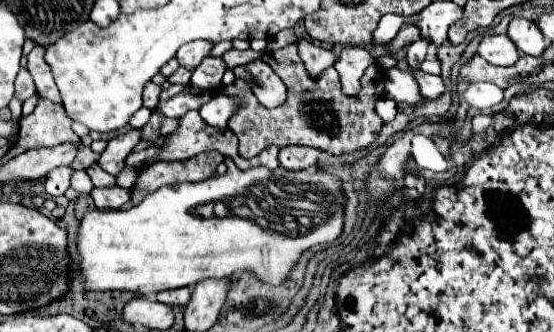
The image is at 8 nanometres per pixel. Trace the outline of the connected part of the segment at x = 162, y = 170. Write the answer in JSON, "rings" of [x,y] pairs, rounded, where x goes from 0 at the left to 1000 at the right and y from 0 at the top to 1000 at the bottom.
{"rings":[[[394,455],[365,461],[336,485],[282,485],[253,509],[236,596],[256,605],[264,587],[278,581],[292,557],[321,557],[336,545],[368,545],[386,527],[394,491],[404,485],[404,467]]]}

